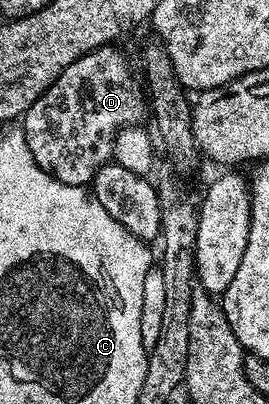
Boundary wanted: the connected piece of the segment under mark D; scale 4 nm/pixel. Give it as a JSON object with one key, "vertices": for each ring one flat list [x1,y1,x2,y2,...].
{"vertices":[[115,45,98,47,73,61,73,65,64,69,57,81,53,81,51,88,37,97,37,101,33,101,31,108,21,117,23,143,29,145,31,159,37,161,40,169,46,175,53,176,57,183,87,187,94,180,95,174,112,162,116,135,124,127,142,124,143,114,148,114,144,92,131,76,131,63,117,48]]}

